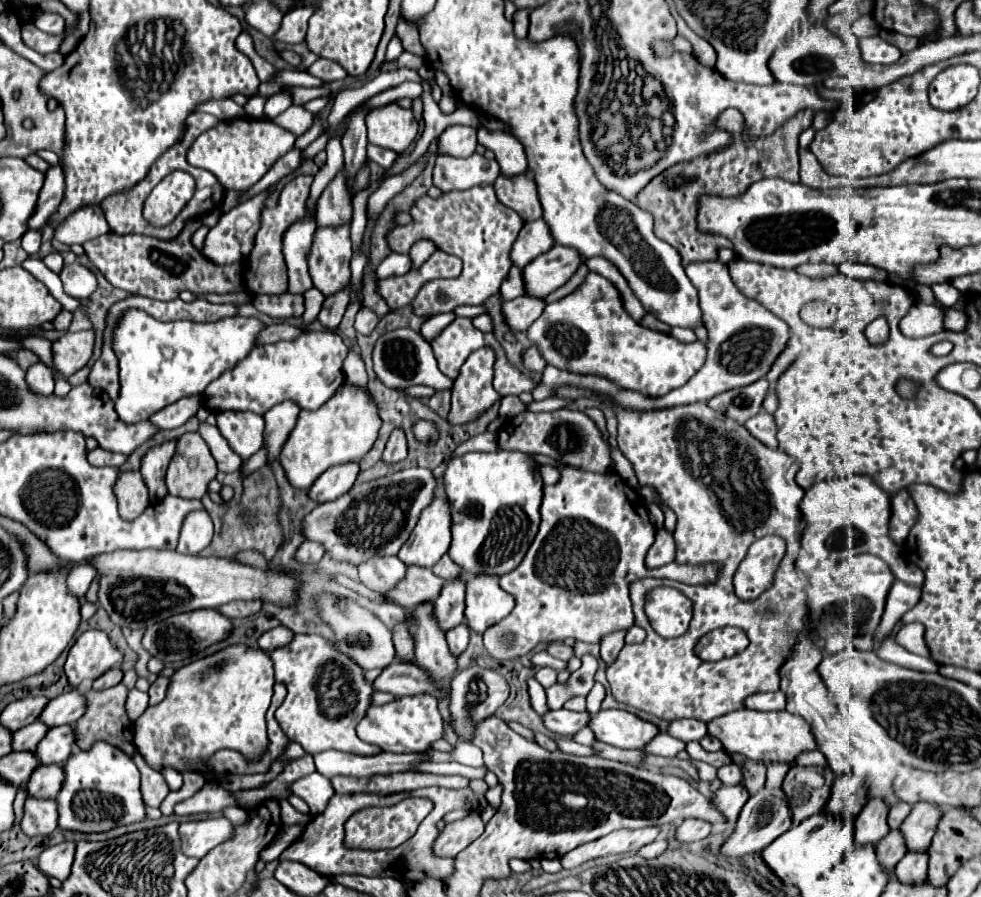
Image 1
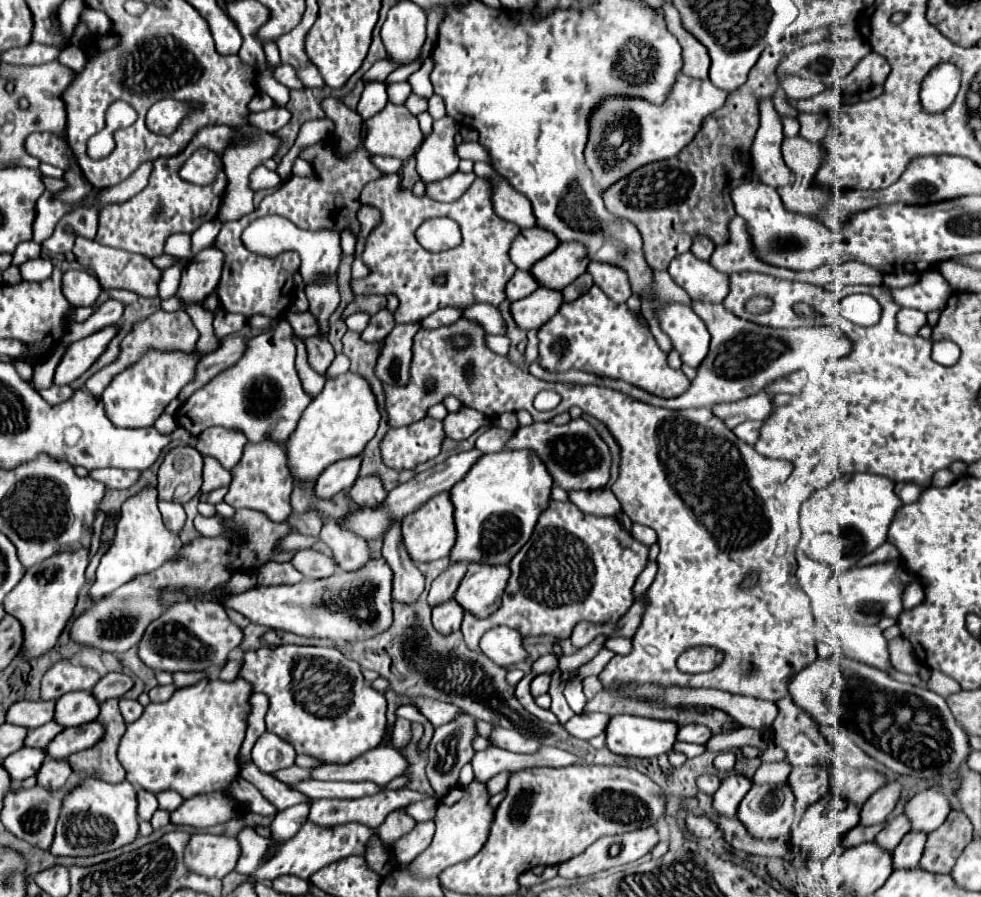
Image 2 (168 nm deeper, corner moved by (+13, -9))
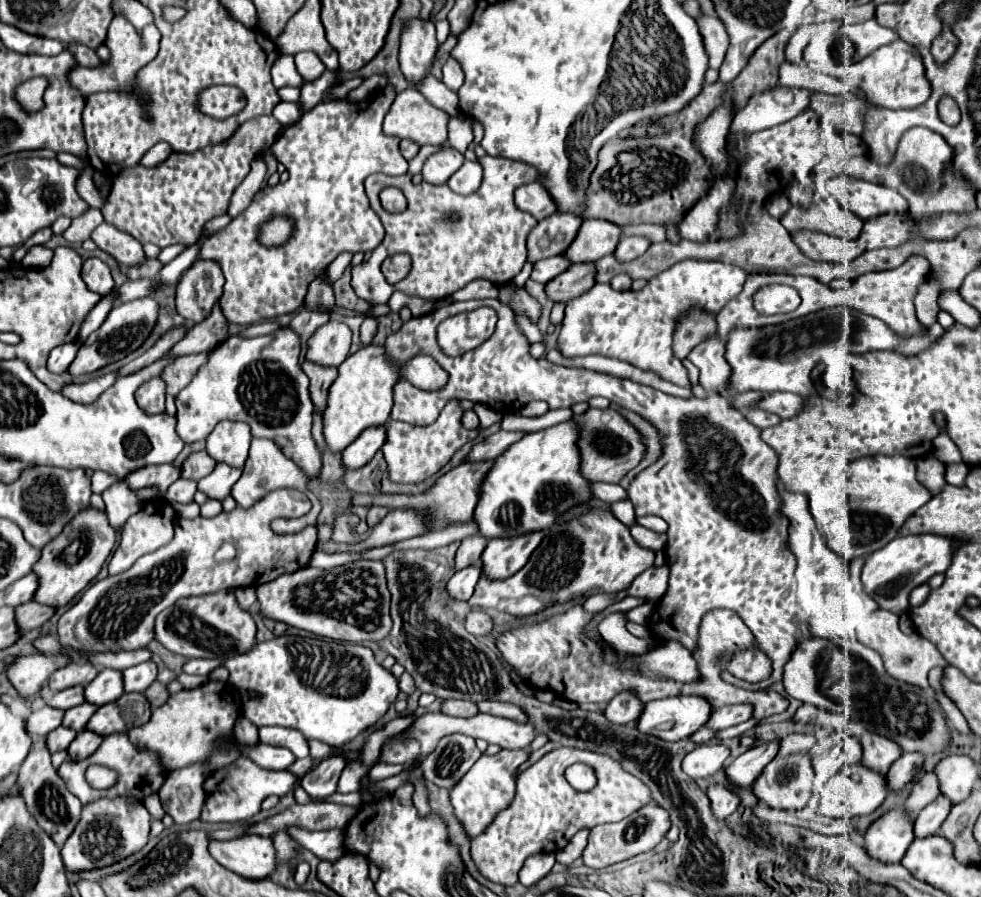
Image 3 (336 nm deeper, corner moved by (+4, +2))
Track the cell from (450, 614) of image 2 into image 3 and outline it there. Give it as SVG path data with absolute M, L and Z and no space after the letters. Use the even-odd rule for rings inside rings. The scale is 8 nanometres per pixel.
M470 565L468 569L456 571L456 575L448 581L450 595L458 601L468 601L480 577L482 577L482 565Z

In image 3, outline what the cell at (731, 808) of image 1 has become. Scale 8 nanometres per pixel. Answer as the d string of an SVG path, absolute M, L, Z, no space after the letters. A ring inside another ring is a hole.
M774 739L770 743L762 743L762 745L756 745L752 749L748 749L746 753L742 753L738 759L734 759L728 767L726 767L726 775L728 775L728 781L732 785L738 785L738 787L748 787L754 783L754 779L758 777L758 773L766 767L766 763L770 763L776 753L778 753L778 747L780 747L780 741Z

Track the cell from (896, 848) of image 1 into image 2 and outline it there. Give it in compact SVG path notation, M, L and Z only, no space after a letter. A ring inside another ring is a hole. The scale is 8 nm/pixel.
M901 814L895 822L887 824L877 836L875 836L875 844L879 844L883 850L893 852L895 846L901 842L901 838L909 832L909 820Z

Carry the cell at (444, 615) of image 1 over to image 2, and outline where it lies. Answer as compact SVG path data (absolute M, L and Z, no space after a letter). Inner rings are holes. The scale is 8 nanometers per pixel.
M451 564L443 574L439 574L439 578L435 578L435 582L431 584L427 602L433 608L435 604L443 604L443 600L451 600L461 578L467 572L467 564Z

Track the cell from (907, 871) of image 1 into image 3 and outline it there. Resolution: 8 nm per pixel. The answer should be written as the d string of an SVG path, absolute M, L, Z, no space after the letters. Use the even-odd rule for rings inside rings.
M938 795L936 801L932 801L930 805L926 805L918 813L918 817L914 821L914 833L916 833L916 837L928 837L928 835L938 833L940 825L944 823L944 819L950 813L950 807L952 807L952 803L944 795Z

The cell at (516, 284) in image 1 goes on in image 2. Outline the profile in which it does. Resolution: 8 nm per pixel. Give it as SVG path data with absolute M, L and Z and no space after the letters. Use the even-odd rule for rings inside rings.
M517 270L513 274L513 278L507 282L505 296L507 296L507 300L515 302L515 300L521 300L521 298L527 298L531 292L535 292L535 288L539 288L539 284L533 280L533 276L529 272Z

